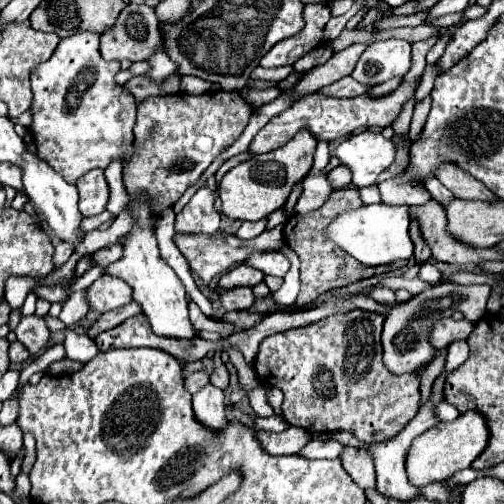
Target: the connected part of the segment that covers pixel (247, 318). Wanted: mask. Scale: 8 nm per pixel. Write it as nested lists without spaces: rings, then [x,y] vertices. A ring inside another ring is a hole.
[[[240,310],[240,312],[228,312],[224,314],[224,318],[232,324],[236,324],[240,330],[248,330],[252,328],[254,324],[260,322],[260,314],[248,314],[246,310]]]

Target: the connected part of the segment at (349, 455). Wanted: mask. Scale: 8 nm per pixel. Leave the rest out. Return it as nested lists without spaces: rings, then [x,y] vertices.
[[[346,448],[344,454],[340,456],[340,460],[342,460],[342,466],[346,468],[346,472],[352,476],[352,480],[362,490],[376,490],[376,486],[374,486],[374,482],[376,482],[374,462],[370,462],[372,458],[366,452]]]

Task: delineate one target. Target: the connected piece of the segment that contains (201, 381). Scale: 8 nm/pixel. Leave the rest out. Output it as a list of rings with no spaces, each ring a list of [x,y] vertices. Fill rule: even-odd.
[[[200,370],[200,372],[192,372],[192,374],[188,374],[188,376],[184,378],[184,388],[186,388],[190,394],[194,394],[194,392],[200,390],[202,386],[206,386],[208,382],[210,382],[208,372]]]

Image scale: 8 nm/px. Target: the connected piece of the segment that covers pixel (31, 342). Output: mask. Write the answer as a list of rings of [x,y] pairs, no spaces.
[[[36,314],[24,316],[20,320],[20,324],[16,326],[14,334],[30,350],[30,354],[38,354],[46,346],[48,338],[50,338],[50,330],[46,328],[44,320],[40,316],[36,316]]]

